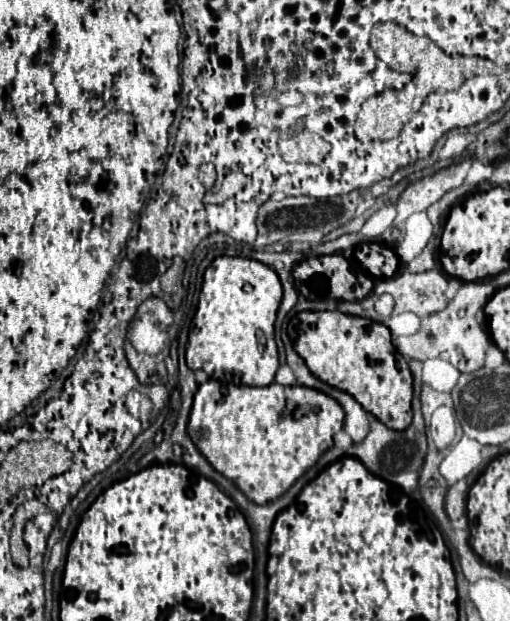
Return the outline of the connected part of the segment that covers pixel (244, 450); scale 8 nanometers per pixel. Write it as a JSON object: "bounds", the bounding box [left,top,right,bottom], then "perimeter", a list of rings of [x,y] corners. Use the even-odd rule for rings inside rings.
{"bounds":[188,379,344,505],"perimeter":[[[208,379],[198,387],[188,419],[188,437],[196,449],[208,459],[208,463],[226,479],[234,481],[236,487],[254,503],[264,505],[284,495],[290,485],[306,473],[324,451],[332,447],[332,437],[338,427],[342,429],[344,411],[340,403],[310,387],[284,387],[272,383],[268,387],[246,387],[232,383],[218,383]]]}

